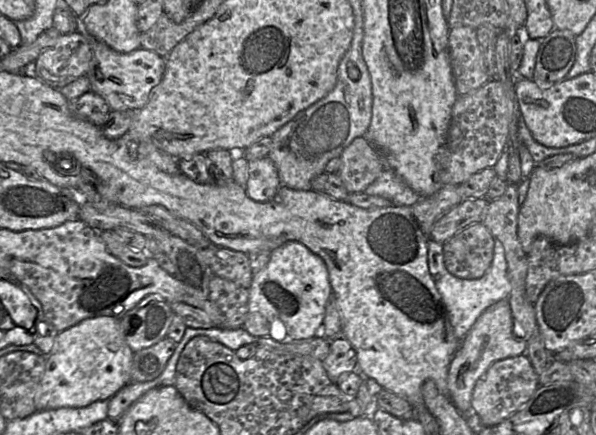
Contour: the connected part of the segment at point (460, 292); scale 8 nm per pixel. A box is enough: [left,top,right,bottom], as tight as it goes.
[428,239,510,341]

